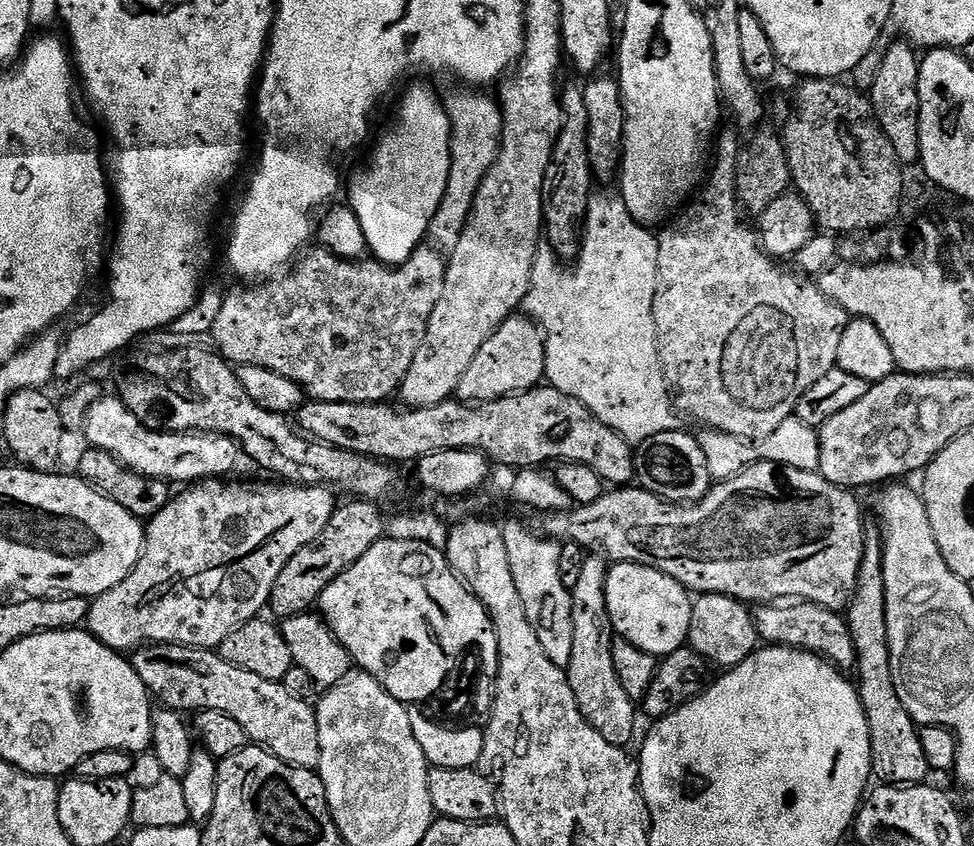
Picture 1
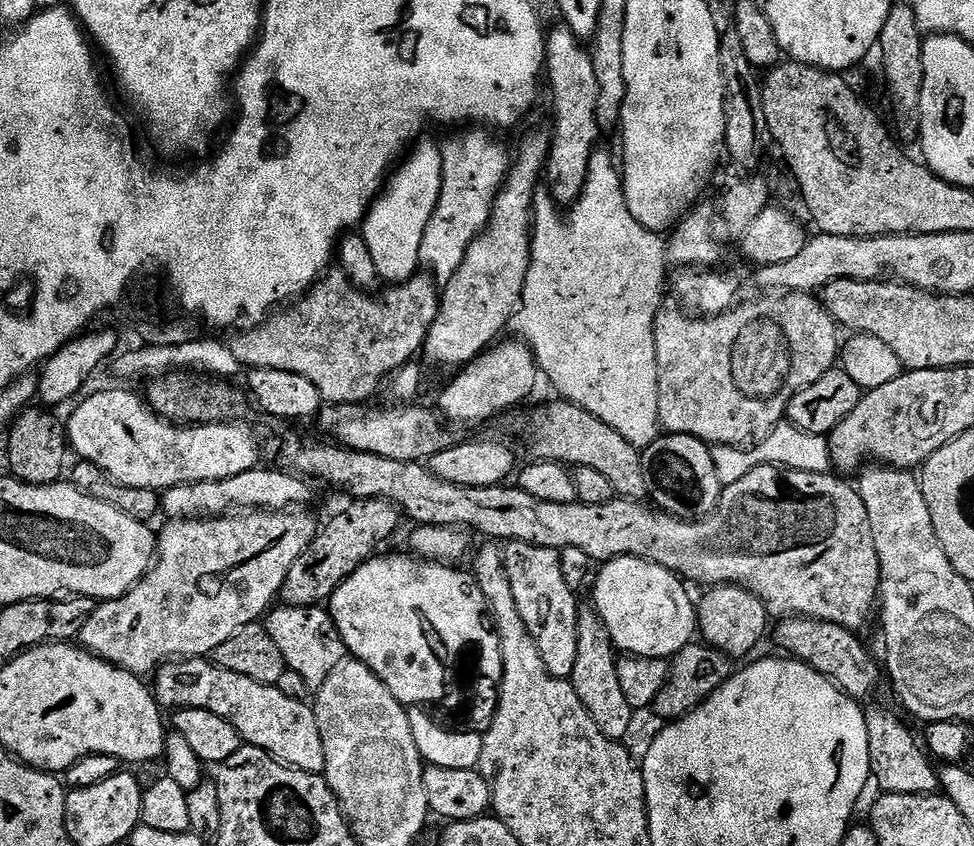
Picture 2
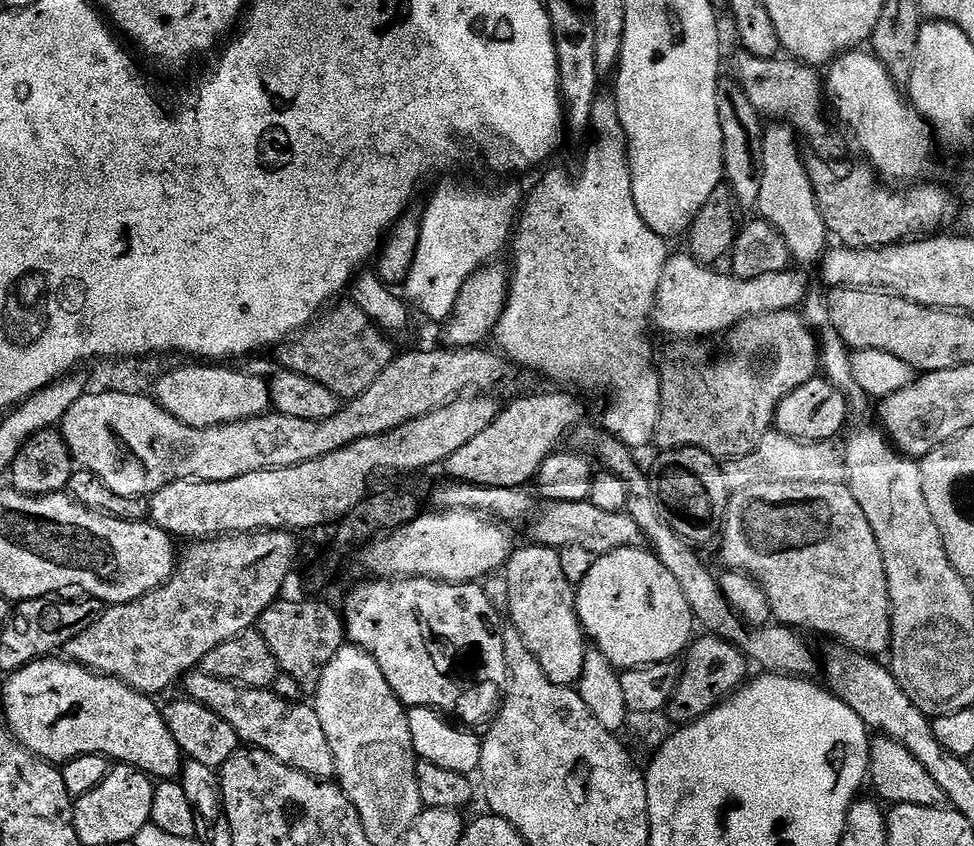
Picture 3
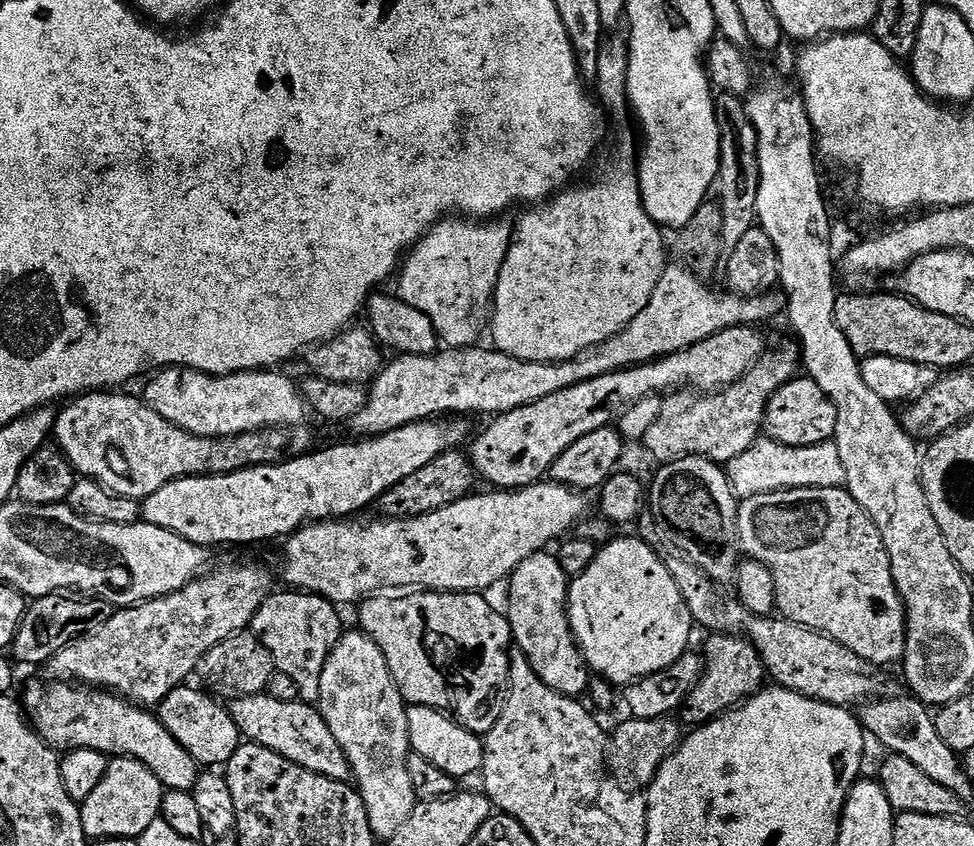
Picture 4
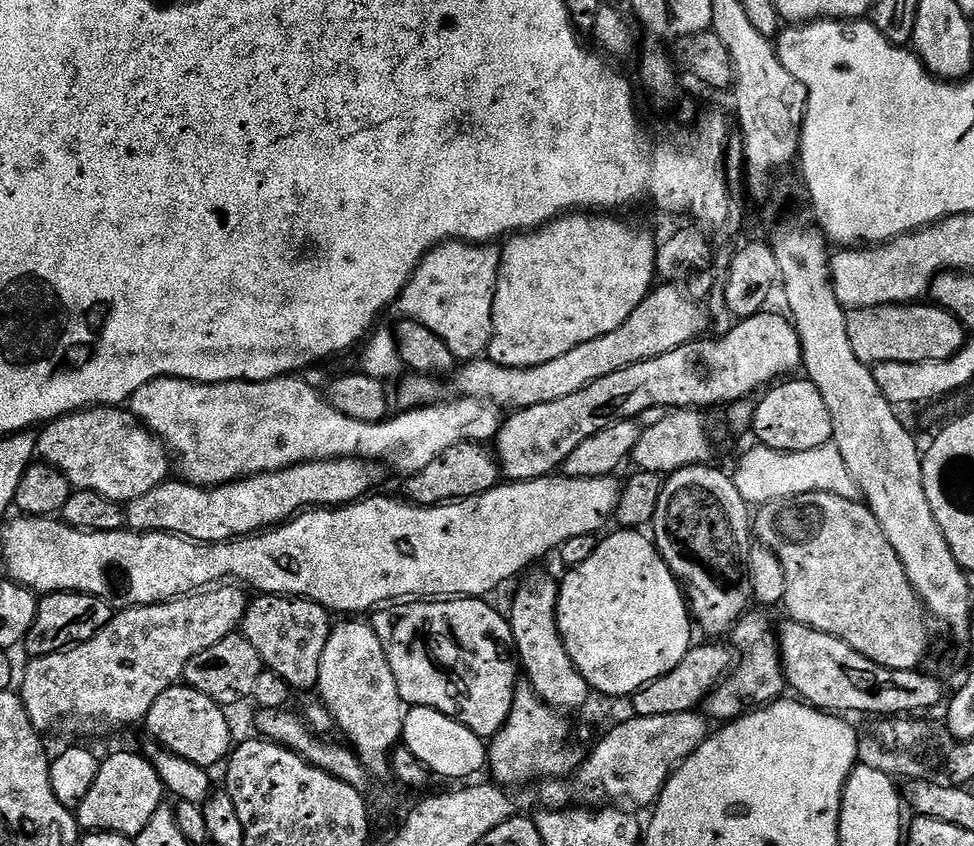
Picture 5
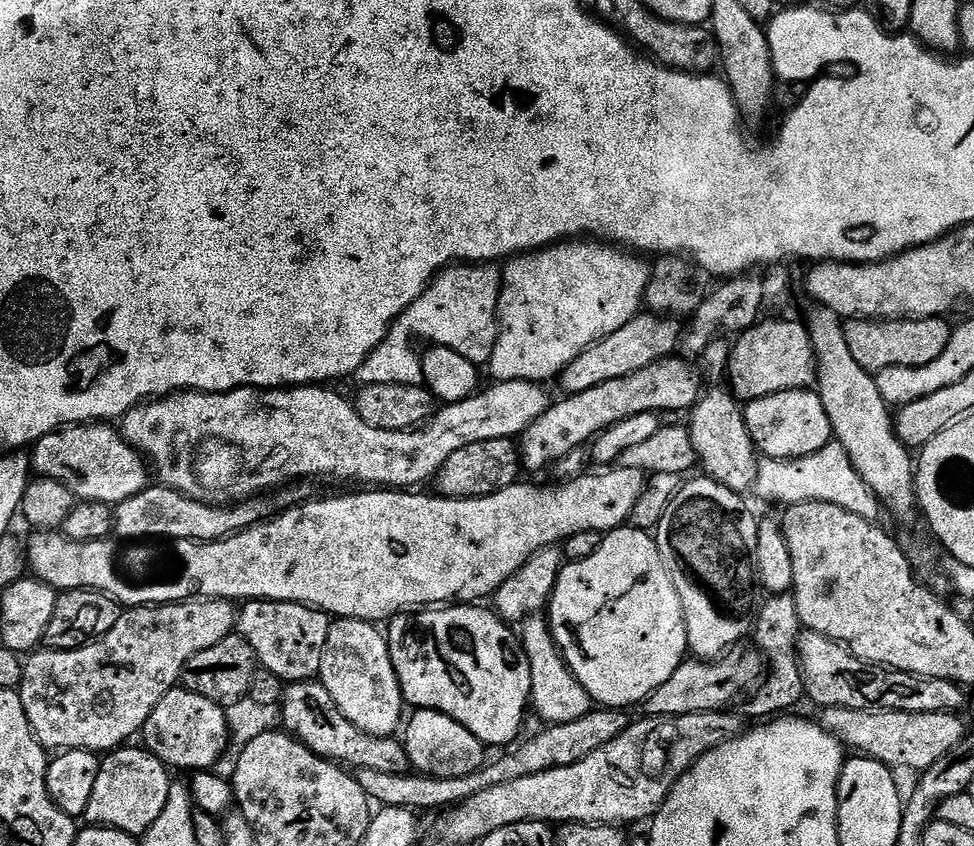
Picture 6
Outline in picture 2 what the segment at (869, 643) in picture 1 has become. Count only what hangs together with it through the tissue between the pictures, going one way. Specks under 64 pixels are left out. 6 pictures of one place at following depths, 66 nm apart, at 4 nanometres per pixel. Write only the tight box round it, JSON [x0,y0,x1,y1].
[864,708,940,796]

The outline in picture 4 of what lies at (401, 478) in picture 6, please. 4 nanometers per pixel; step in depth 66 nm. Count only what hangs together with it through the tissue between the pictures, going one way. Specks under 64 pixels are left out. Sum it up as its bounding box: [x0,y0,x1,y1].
[142,368,306,440]

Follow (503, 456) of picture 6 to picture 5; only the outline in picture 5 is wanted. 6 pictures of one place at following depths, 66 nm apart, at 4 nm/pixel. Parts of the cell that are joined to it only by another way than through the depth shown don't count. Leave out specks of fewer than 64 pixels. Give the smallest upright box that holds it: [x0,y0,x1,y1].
[404,442,501,508]

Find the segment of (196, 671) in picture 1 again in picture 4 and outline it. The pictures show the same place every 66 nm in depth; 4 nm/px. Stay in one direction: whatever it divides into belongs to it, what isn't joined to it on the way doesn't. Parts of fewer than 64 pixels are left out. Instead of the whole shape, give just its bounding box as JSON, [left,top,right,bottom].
[230,694,352,780]

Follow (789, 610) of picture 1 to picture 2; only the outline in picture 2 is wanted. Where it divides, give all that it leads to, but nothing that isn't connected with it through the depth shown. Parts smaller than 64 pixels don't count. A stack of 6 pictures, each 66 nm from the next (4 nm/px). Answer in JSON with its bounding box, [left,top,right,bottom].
[775,616,882,702]

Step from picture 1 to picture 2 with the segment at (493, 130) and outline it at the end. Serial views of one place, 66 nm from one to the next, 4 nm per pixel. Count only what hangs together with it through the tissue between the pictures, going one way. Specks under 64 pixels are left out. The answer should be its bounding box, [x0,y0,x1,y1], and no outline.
[421,126,510,282]

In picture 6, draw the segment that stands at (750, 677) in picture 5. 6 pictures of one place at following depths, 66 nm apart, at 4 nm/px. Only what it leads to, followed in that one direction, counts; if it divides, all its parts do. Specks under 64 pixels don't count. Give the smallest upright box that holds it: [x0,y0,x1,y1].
[743,594,805,722]

